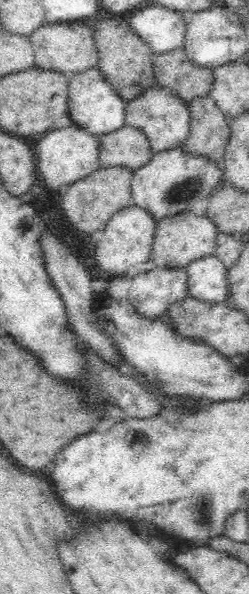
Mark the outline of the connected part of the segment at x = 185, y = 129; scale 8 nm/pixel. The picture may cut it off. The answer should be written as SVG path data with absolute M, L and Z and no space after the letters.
M152 86L152 88L144 90L142 94L138 94L136 98L125 102L125 125L141 130L147 136L150 150L154 153L170 150L183 143L189 136L189 124L188 103L165 86Z

